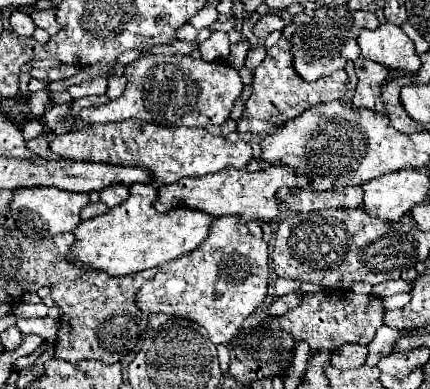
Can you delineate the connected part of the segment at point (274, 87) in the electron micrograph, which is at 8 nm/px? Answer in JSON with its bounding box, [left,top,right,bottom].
[238,36,348,134]

